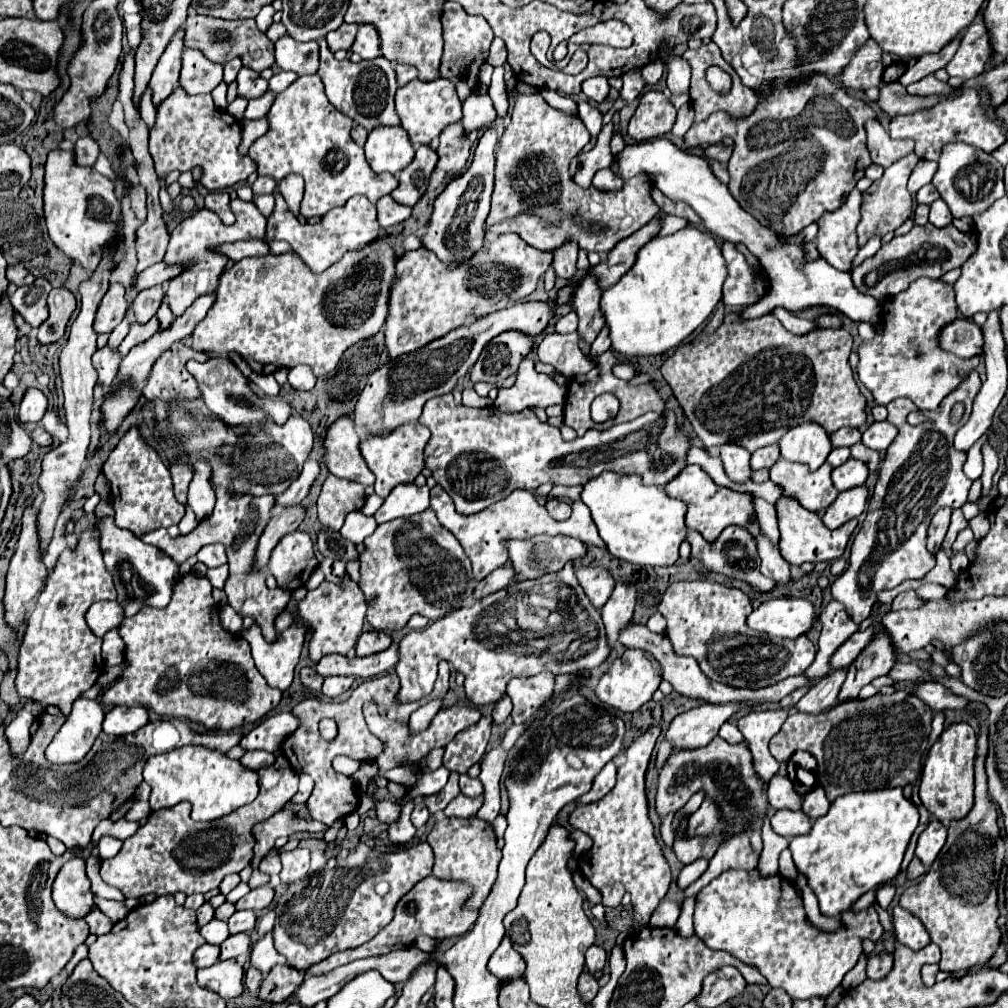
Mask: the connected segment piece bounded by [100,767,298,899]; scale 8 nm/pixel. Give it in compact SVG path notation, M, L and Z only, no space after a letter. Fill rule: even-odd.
M286 767L274 787L260 787L258 797L252 803L214 821L192 821L192 805L188 801L170 809L152 811L146 825L142 825L136 835L124 841L122 851L114 859L100 861L100 877L106 885L120 889L126 897L134 899L140 899L148 893L160 897L174 895L178 891L192 895L216 889L226 875L240 873L244 867L248 867L254 845L254 837L250 833L252 825L278 813L296 795L296 791L298 773L292 767Z

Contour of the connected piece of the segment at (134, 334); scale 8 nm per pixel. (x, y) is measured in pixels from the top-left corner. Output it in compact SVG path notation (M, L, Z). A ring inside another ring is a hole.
M152 317L148 323L132 323L132 327L130 327L130 333L126 335L126 339L122 341L122 345L118 347L118 351L120 351L120 355L124 357L134 345L140 345L140 343L144 343L144 341L148 341L154 333L156 333L156 329L158 329L158 319L156 317Z

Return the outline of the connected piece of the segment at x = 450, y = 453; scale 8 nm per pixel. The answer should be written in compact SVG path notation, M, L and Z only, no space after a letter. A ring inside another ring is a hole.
M448 393L444 397L436 397L428 401L418 421L426 425L432 433L426 445L426 467L432 469L432 477L452 497L456 511L460 515L474 515L478 511L484 511L492 503L508 497L508 493L512 493L514 489L536 491L542 483L568 485L568 487L584 485L584 481L598 477L602 471L636 473L644 477L646 485L664 487L686 467L686 455L692 447L690 435L682 431L682 427L678 425L678 417L674 411L662 411L662 413L650 411L634 421L614 425L606 431L590 429L580 439L564 441L560 437L560 429L542 423L532 409L524 409L518 413L502 413L494 405L482 409L470 409L464 405L456 405L452 393Z

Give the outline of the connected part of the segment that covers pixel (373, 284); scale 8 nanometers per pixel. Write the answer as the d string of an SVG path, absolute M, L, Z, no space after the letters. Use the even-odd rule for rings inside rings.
M374 241L362 249L348 251L324 273L312 273L294 251L284 255L268 253L268 257L248 257L238 261L232 269L222 273L216 305L208 311L206 319L196 325L192 347L208 353L210 357L212 353L222 357L238 353L254 373L270 375L280 367L290 369L296 365L308 365L316 377L326 375L338 365L342 353L350 345L364 341L382 329L388 315L390 289L396 277L396 261L398 255L392 251L388 241Z

